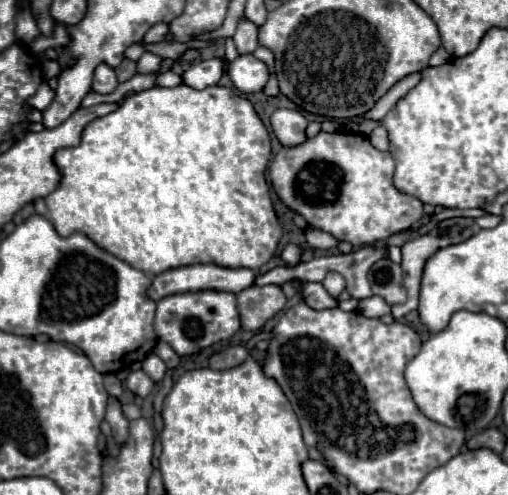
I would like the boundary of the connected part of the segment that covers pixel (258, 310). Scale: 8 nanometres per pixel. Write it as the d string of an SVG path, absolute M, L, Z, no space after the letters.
M249 286L249 288L245 288L245 290L241 290L239 294L237 294L237 302L239 302L239 314L241 314L241 318L243 318L243 322L241 322L241 326L245 328L245 330L253 330L253 332L257 332L259 328L263 328L263 324L269 320L269 318L273 318L283 306L285 306L285 294L281 292L281 288L279 286Z

